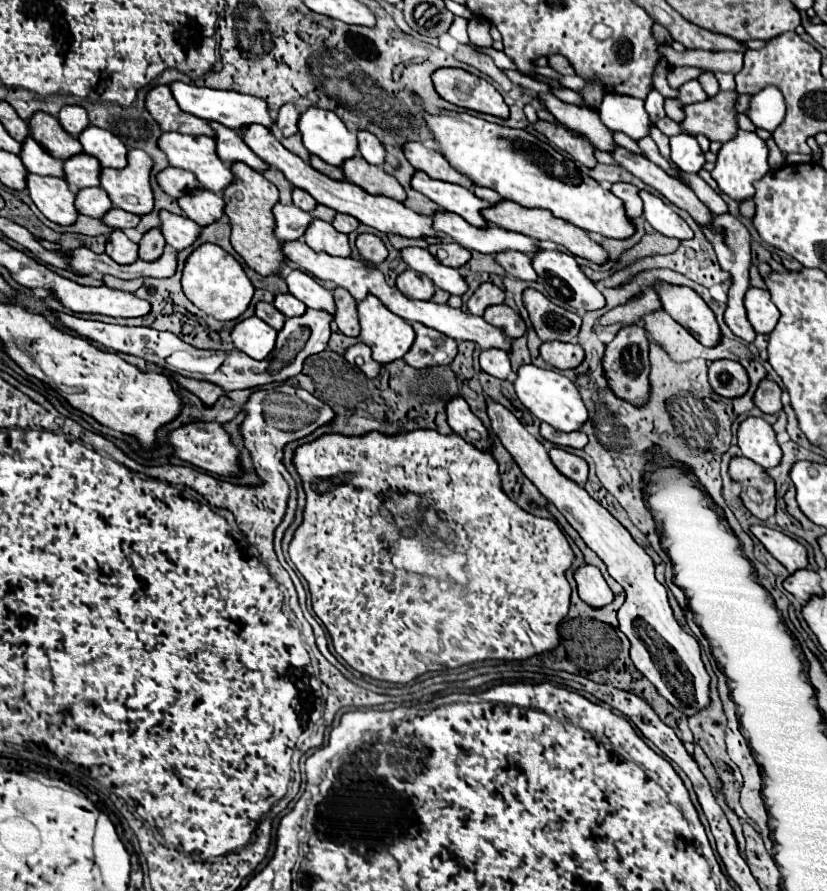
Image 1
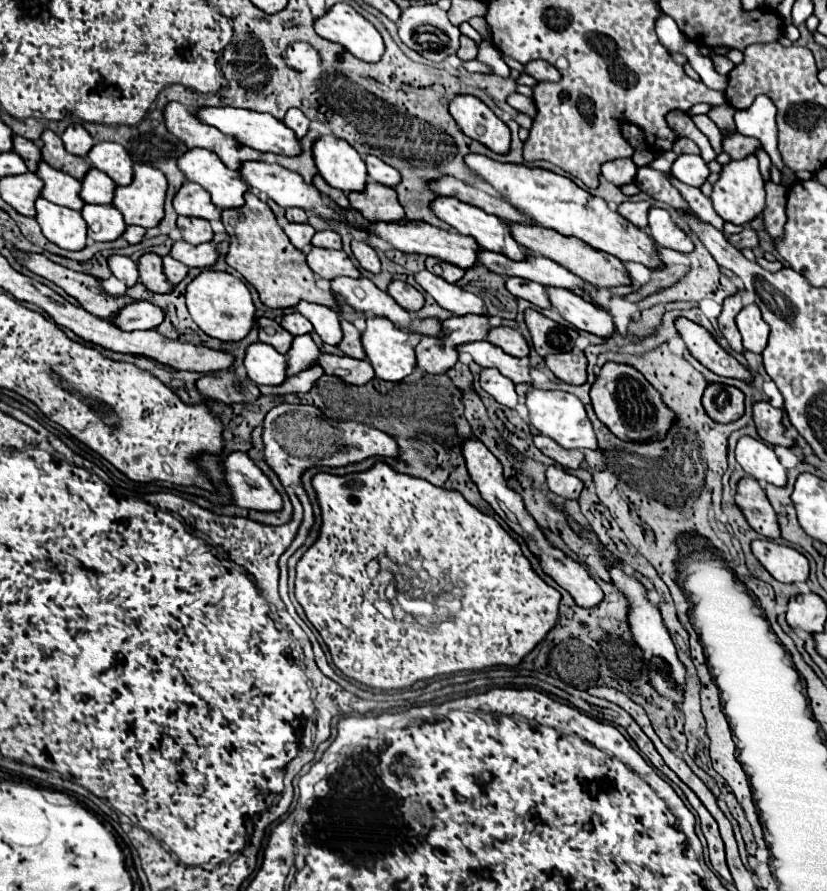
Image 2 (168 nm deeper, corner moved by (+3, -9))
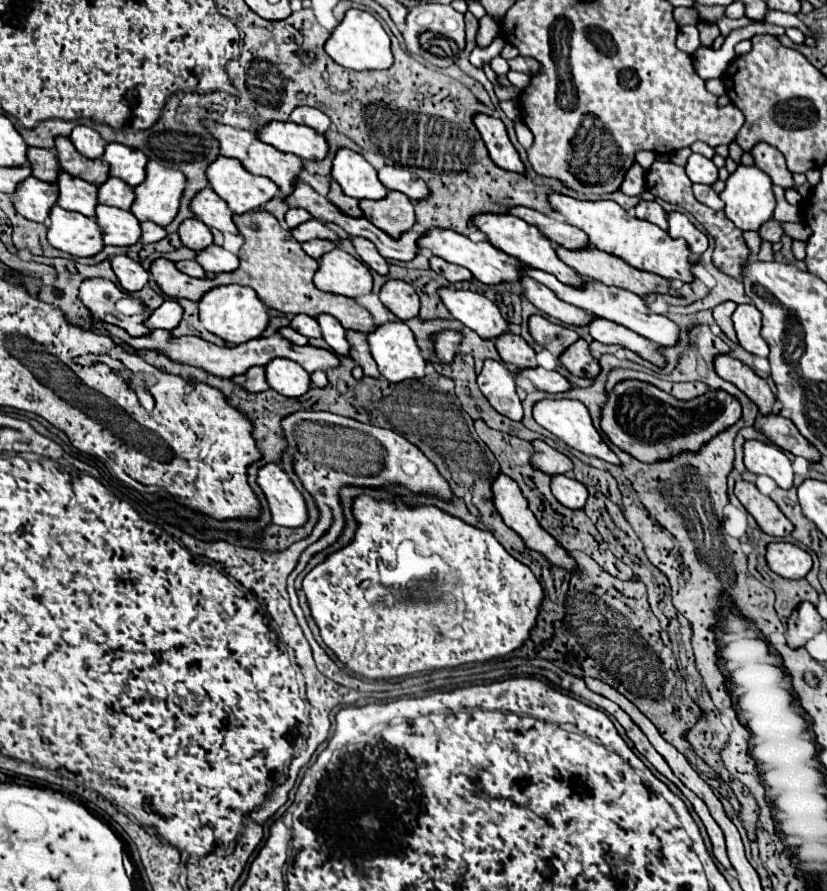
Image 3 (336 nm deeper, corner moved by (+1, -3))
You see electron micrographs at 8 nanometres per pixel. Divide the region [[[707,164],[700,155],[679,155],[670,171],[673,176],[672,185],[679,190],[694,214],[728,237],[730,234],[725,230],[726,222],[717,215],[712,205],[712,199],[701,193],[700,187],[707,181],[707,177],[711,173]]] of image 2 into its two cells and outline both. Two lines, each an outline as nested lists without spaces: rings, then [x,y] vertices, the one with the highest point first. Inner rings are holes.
[[[679,155],[672,164],[670,174],[678,179],[678,182],[700,188],[707,181],[709,173],[711,173],[707,164],[700,155]]]
[[[674,177],[671,178],[671,180],[672,185],[679,190],[679,193],[681,193],[685,201],[687,201],[689,208],[694,211],[694,214],[697,214],[705,223],[709,223],[713,225],[713,227],[716,227],[725,237],[730,236],[725,230],[726,222],[717,215],[710,197],[706,197],[701,193],[700,188],[691,187],[685,183],[678,182],[678,179]]]

